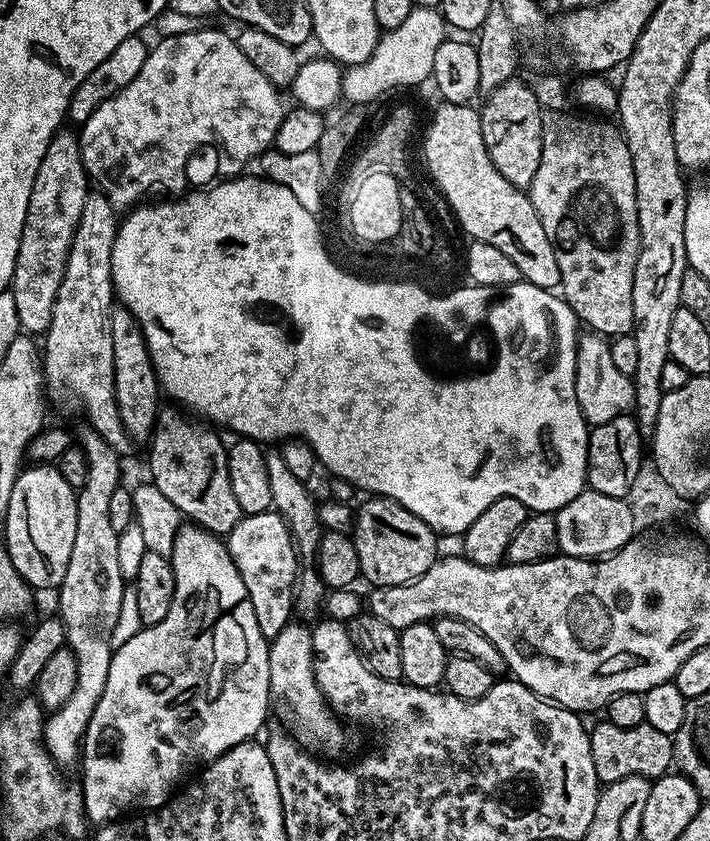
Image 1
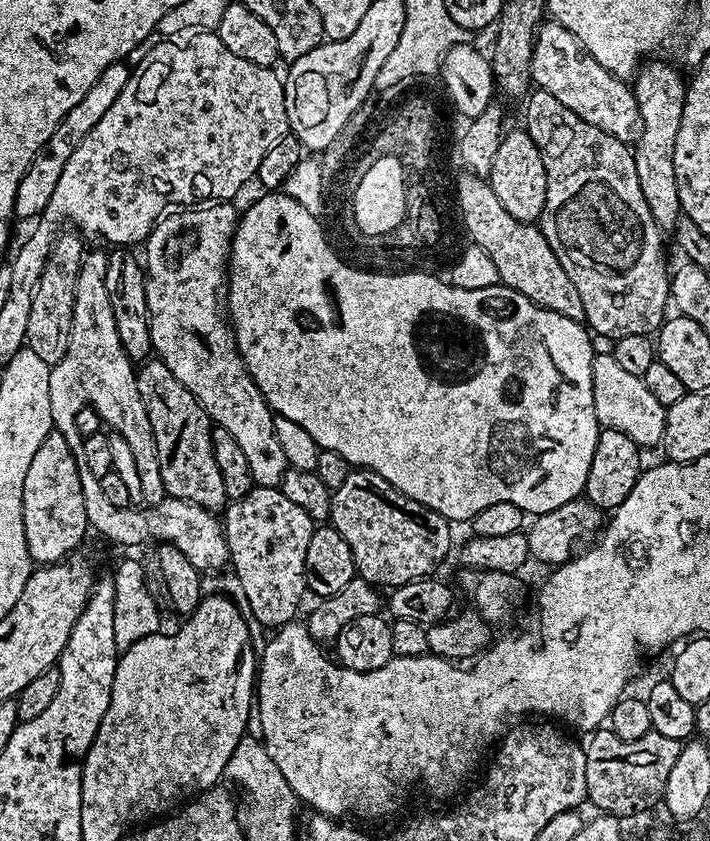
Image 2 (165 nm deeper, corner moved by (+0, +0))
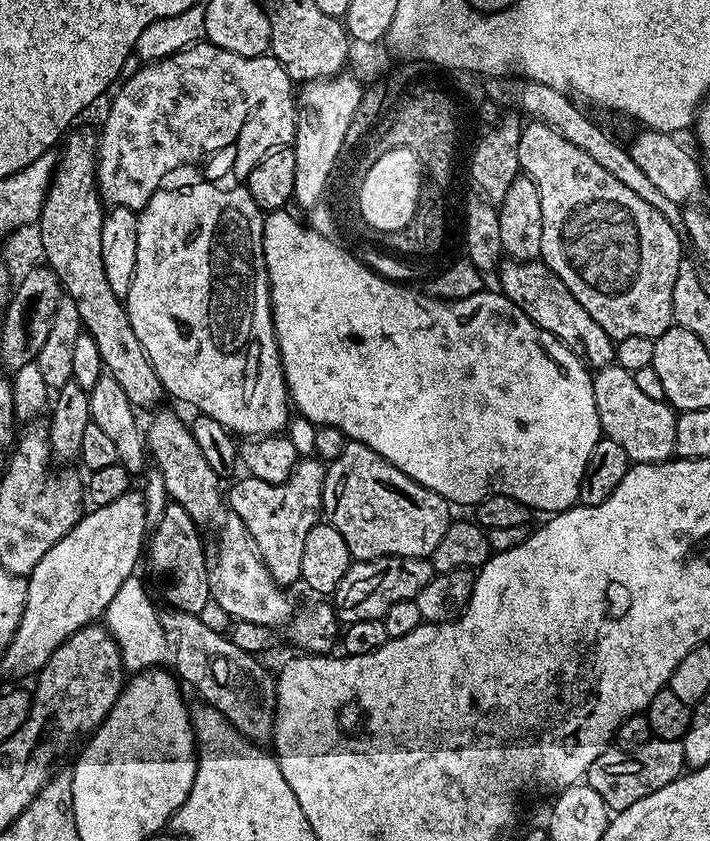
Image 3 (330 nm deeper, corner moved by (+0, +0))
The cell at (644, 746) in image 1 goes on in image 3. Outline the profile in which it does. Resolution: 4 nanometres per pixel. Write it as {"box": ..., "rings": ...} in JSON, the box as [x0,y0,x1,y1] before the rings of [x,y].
{"box":[586,740,685,813],"rings":[[[657,740],[646,742],[646,746],[638,746],[633,752],[625,748],[609,746],[598,758],[594,758],[590,766],[586,783],[598,794],[602,794],[602,802],[613,813],[626,810],[626,806],[634,806],[638,798],[646,798],[646,794],[654,794],[654,790],[662,790],[670,782],[674,782],[685,771],[682,740]]]}

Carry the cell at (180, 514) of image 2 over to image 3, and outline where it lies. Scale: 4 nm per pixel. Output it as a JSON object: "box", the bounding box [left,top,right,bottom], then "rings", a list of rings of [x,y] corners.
{"box":[208,513,296,628],"rings":[[[232,513],[225,518],[220,534],[220,550],[209,563],[208,581],[212,600],[235,621],[254,622],[271,628],[287,625],[295,615],[296,605],[262,562],[242,520]]]}

